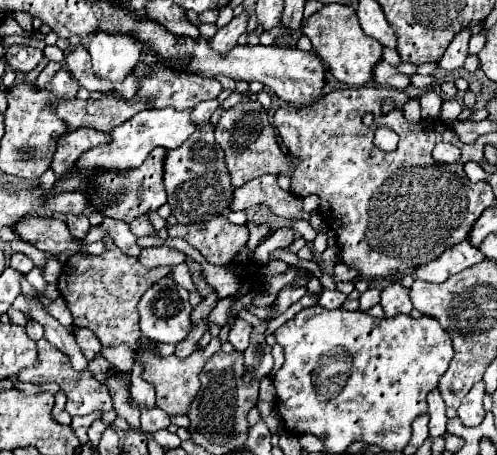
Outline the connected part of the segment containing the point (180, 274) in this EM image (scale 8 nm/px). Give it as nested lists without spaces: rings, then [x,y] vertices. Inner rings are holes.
[[[186,262],[172,267],[171,274],[175,280],[178,280],[178,284],[180,284],[183,288],[189,292],[195,290],[195,286],[192,282],[191,276],[189,274],[189,268]]]

